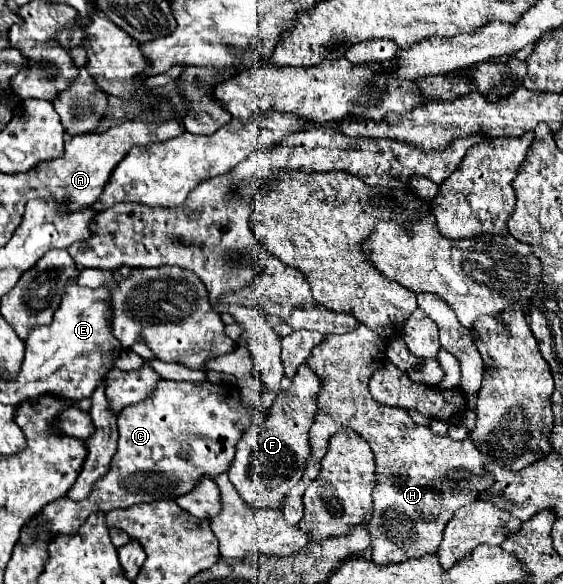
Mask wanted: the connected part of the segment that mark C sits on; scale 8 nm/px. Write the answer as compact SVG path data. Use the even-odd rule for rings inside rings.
M158 381L150 399L126 407L118 415L118 451L112 459L110 473L98 479L94 491L84 501L72 501L62 497L52 501L34 517L30 529L50 529L50 535L74 535L90 513L128 509L138 503L154 503L162 499L176 499L190 493L202 477L216 479L218 473L228 473L236 453L236 443L242 435L266 421L266 411L260 407L248 407L238 387L214 385L210 381L202 385Z

